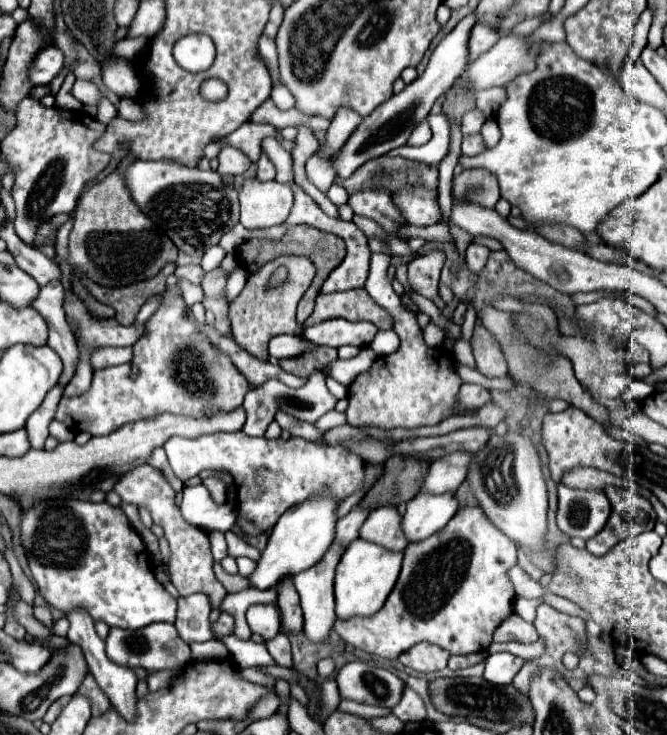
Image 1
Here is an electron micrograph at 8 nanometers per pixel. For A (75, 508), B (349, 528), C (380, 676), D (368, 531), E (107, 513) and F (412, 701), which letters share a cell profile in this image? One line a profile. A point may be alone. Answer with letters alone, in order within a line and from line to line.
A E
B
C
D
F

